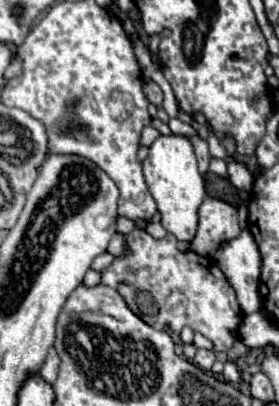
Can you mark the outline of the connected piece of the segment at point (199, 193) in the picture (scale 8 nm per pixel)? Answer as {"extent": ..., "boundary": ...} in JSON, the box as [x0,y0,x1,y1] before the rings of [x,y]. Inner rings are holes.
{"extent":[142,136,204,242],"boundary":[[[158,136],[152,146],[148,158],[142,162],[144,178],[152,198],[158,204],[161,224],[167,232],[172,233],[179,241],[190,242],[198,227],[198,209],[204,196],[204,178],[196,166],[196,154],[188,138],[184,136]]]}

